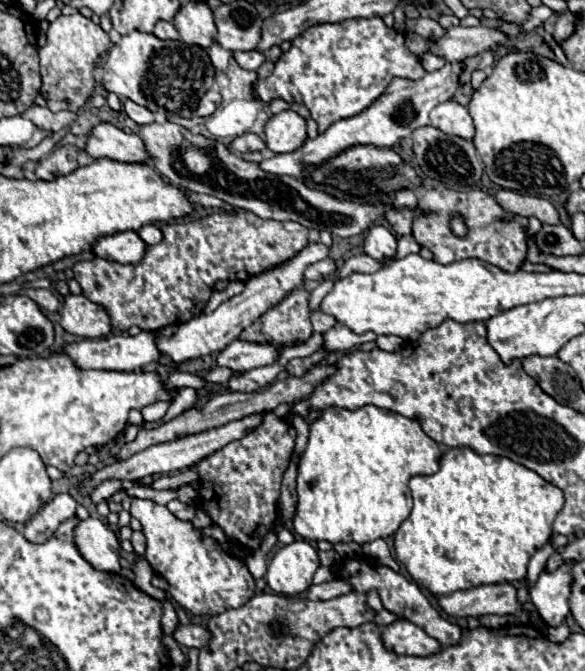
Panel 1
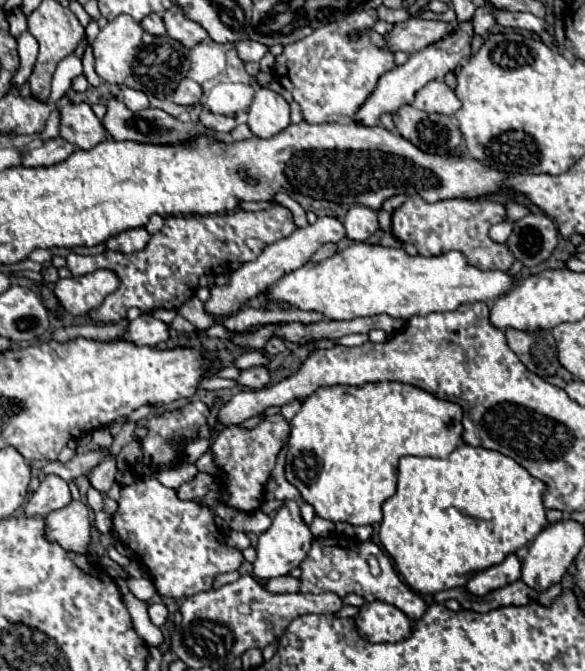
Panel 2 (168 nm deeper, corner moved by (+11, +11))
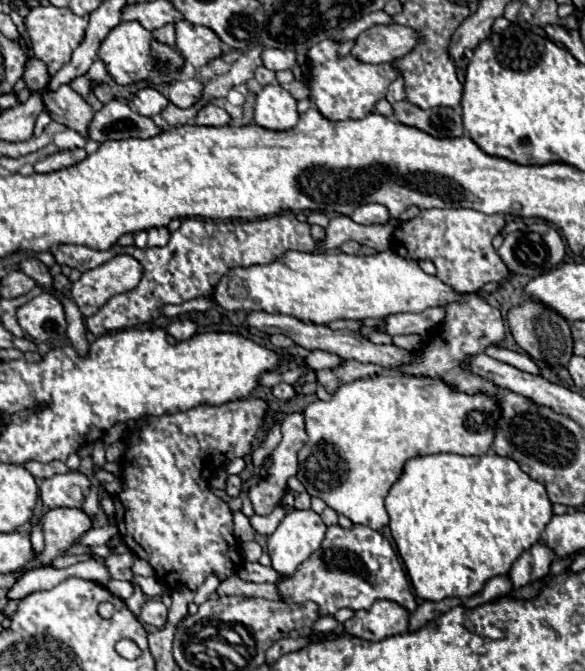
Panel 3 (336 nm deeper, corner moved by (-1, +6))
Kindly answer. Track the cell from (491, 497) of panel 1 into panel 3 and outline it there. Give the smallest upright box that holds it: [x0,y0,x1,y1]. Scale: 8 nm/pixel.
[386,454,552,602]

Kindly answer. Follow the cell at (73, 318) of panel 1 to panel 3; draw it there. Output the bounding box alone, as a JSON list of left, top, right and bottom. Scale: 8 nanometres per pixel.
[72,254,142,318]

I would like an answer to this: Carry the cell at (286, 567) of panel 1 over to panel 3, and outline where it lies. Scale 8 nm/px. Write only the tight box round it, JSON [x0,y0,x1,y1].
[268,510,326,576]

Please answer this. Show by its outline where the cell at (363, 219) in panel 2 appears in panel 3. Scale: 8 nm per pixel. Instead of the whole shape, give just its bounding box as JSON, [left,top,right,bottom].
[352,204,390,224]

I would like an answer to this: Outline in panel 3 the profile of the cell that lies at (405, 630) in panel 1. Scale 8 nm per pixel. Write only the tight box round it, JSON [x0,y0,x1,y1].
[342,600,408,642]

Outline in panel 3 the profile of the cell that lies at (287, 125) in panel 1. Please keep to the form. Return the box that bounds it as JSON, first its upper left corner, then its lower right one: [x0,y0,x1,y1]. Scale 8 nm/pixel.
[254,84,298,130]

